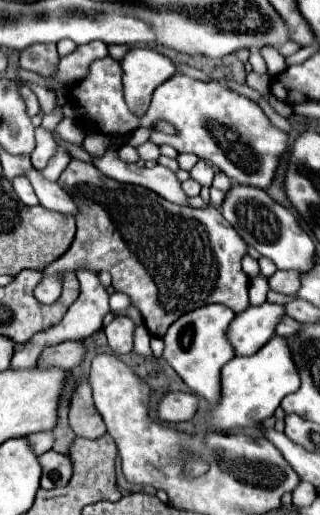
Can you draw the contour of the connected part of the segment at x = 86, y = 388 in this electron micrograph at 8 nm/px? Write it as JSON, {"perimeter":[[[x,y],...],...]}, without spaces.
{"perimeter":[[[81,382],[73,394],[71,410],[69,410],[69,424],[79,438],[97,440],[107,432],[105,422],[93,404],[89,382]]]}

